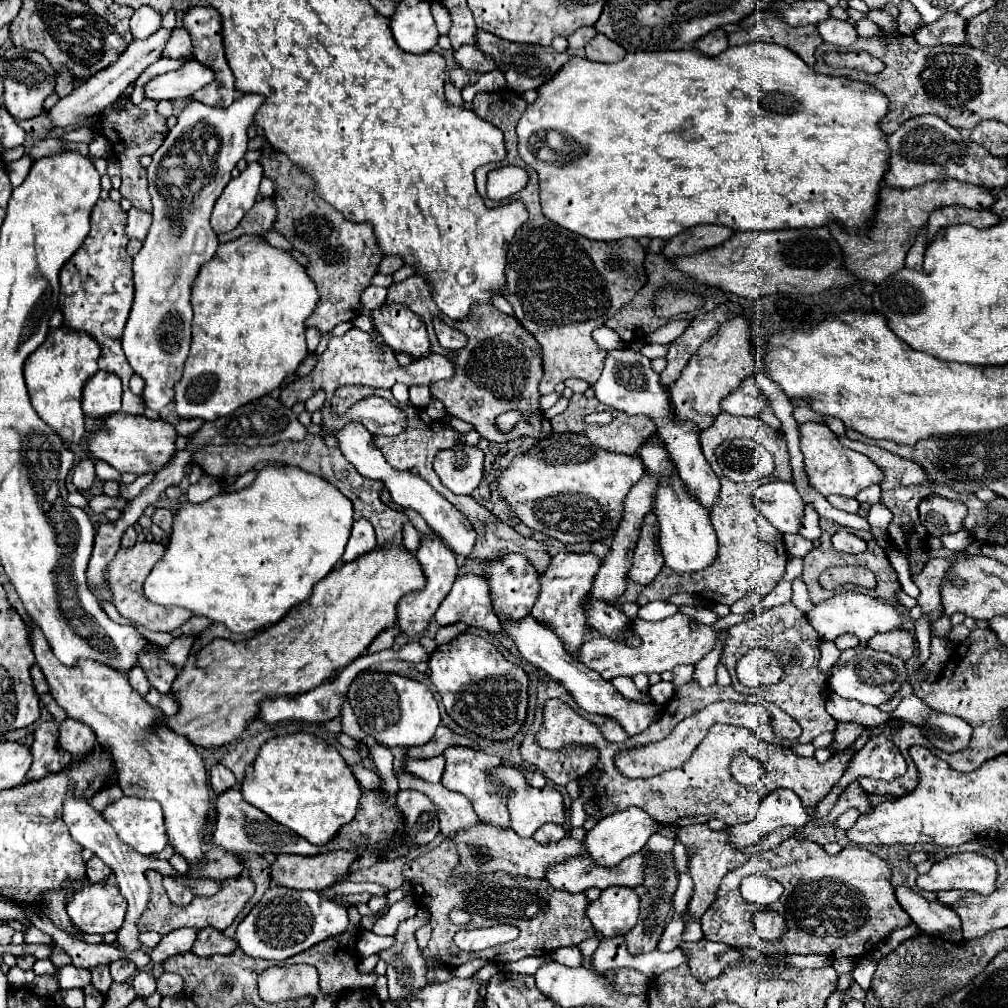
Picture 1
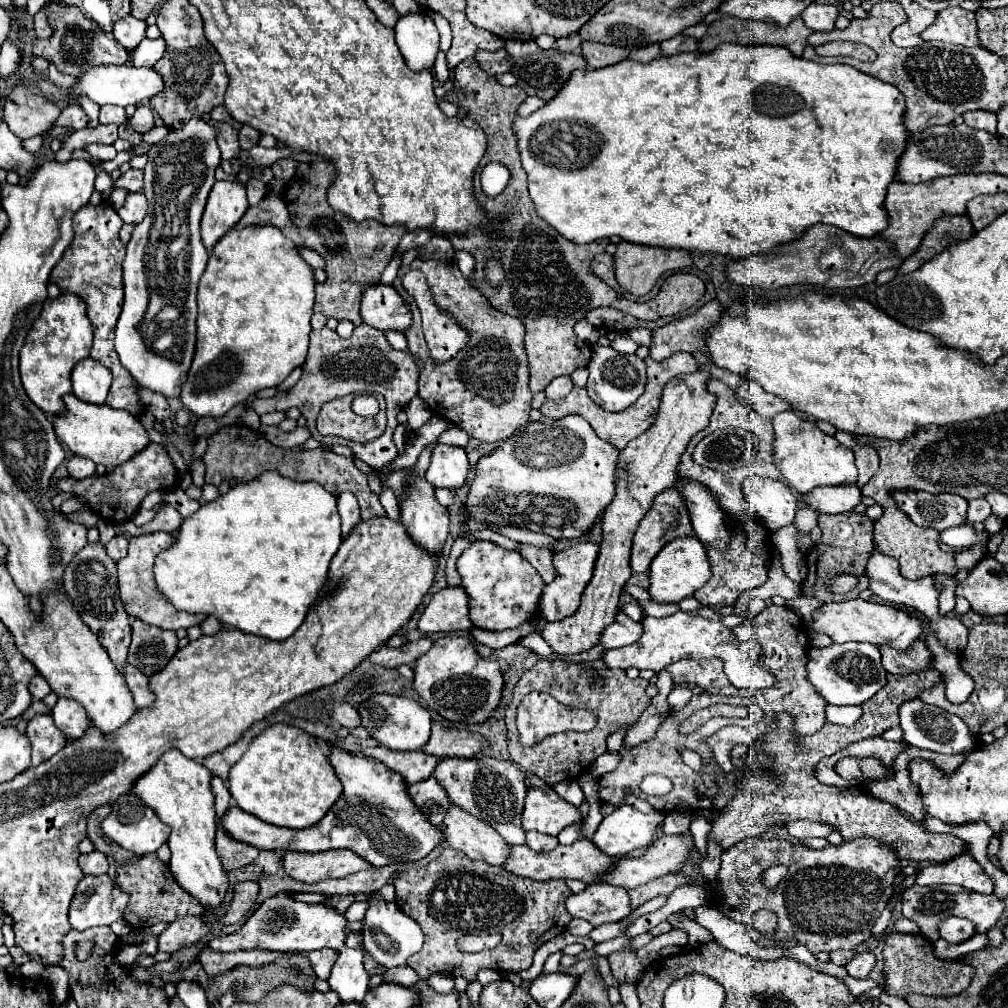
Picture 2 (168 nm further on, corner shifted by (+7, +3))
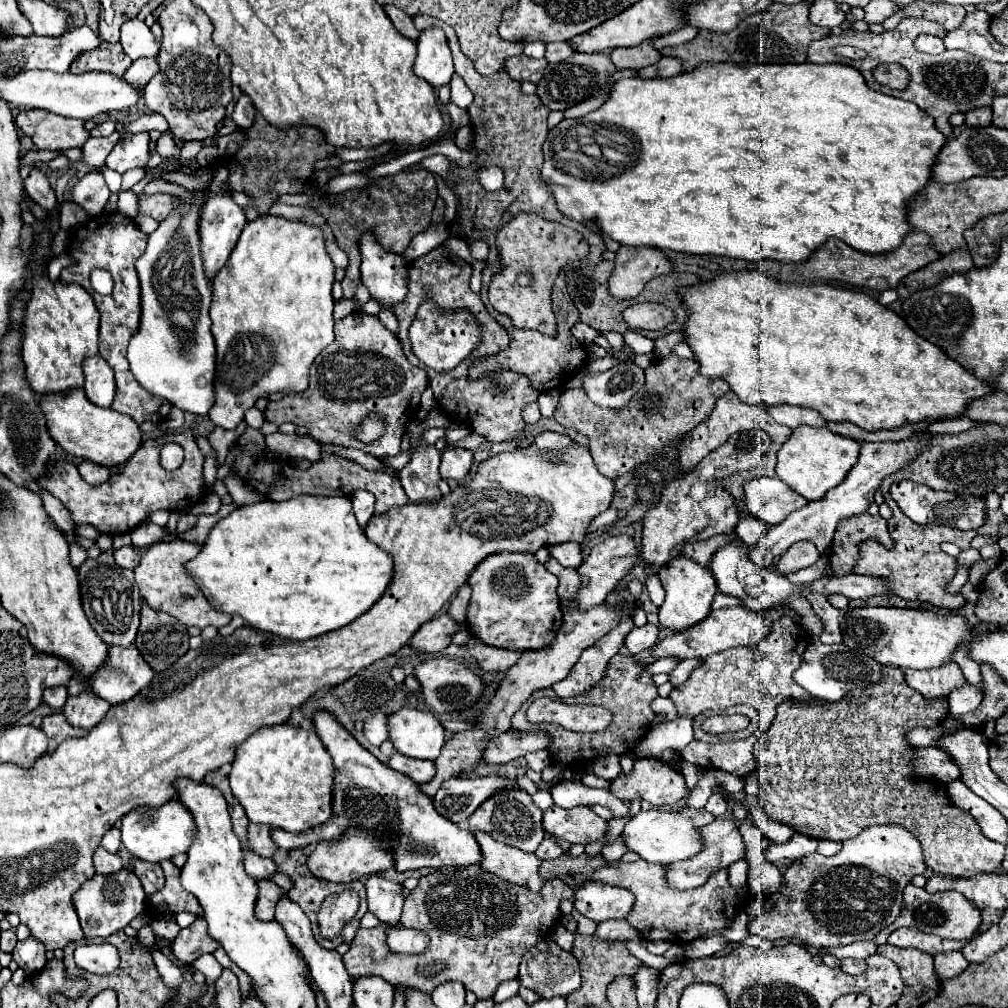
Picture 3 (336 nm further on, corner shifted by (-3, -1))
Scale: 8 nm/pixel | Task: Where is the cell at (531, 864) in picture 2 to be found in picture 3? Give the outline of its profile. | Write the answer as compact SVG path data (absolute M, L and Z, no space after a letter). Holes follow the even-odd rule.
M565 853L553 861L545 859L539 867L539 875L547 881L557 879L559 875L583 875L585 881L601 881L607 885L629 889L635 895L633 911L637 911L637 917L627 917L627 921L641 931L643 939L665 939L677 945L689 943L707 933L721 933L733 921L739 909L739 899L727 881L727 869L711 875L709 881L697 889L677 891L665 885L665 865L647 863L645 859L625 863L607 861L603 859L603 855L583 853L579 857L571 857L569 853Z

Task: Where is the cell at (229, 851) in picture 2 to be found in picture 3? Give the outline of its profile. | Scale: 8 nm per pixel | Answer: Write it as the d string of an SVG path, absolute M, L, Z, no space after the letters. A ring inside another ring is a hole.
M249 823L249 827L247 827L247 841L245 843L259 857L273 857L273 853L277 851L275 843L271 841L269 831L271 831L271 827L259 825L259 823Z

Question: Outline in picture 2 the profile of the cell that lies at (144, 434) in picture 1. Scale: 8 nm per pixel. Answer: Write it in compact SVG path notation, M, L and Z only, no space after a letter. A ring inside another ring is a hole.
M65 395L65 409L53 417L53 431L59 441L63 441L71 453L91 459L103 465L121 465L129 461L135 453L149 445L149 435L137 417L127 411L117 411L107 405L93 405L77 399L75 395Z

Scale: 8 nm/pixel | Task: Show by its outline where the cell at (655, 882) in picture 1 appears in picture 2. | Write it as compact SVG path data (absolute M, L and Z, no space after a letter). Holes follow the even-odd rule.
M621 951L621 953L611 953L609 955L609 965L611 973L619 983L637 983L643 975L643 965L639 963L635 951Z

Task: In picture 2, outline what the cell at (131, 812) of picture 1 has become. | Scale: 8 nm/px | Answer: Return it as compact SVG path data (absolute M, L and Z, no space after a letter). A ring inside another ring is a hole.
M127 793L127 795L121 795L113 805L111 805L111 813L109 817L103 821L103 831L107 837L111 837L115 843L119 843L123 849L127 851L133 851L135 855L143 857L147 853L153 853L157 851L163 843L167 843L169 839L169 831L171 827L165 825L157 813L147 807L137 795L133 793Z

